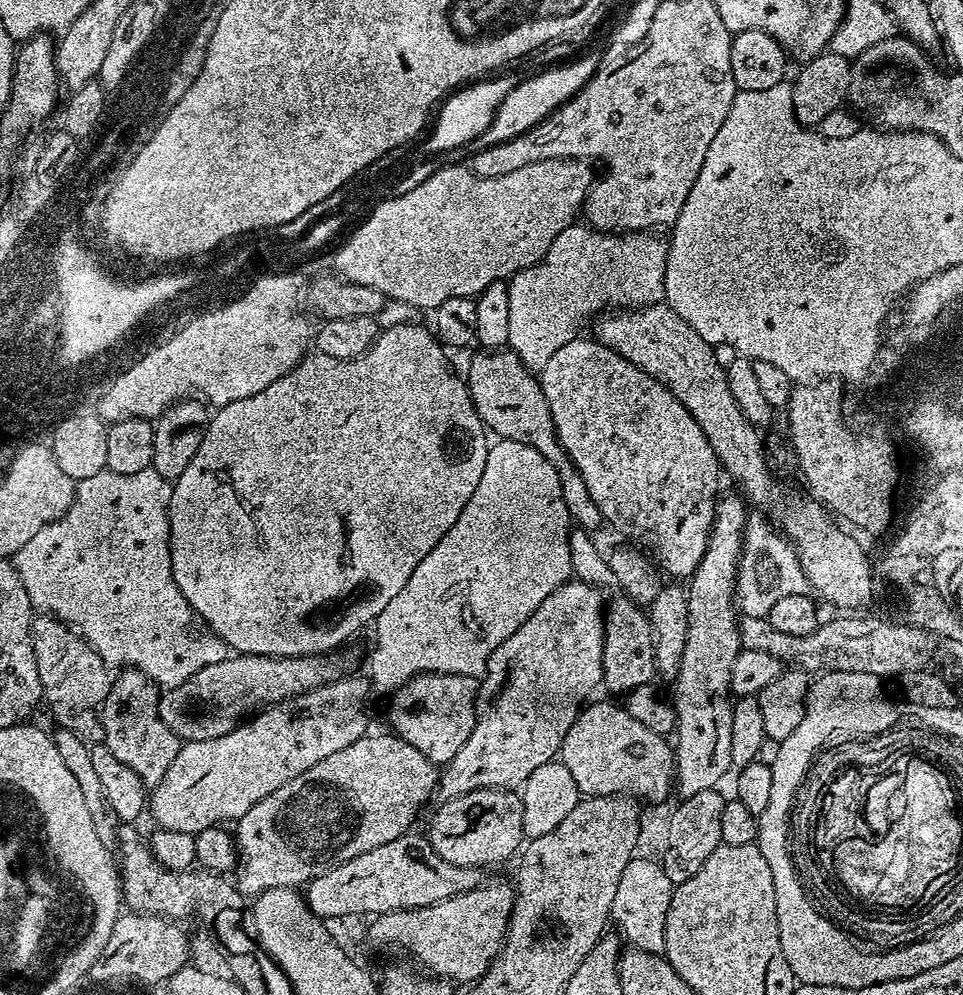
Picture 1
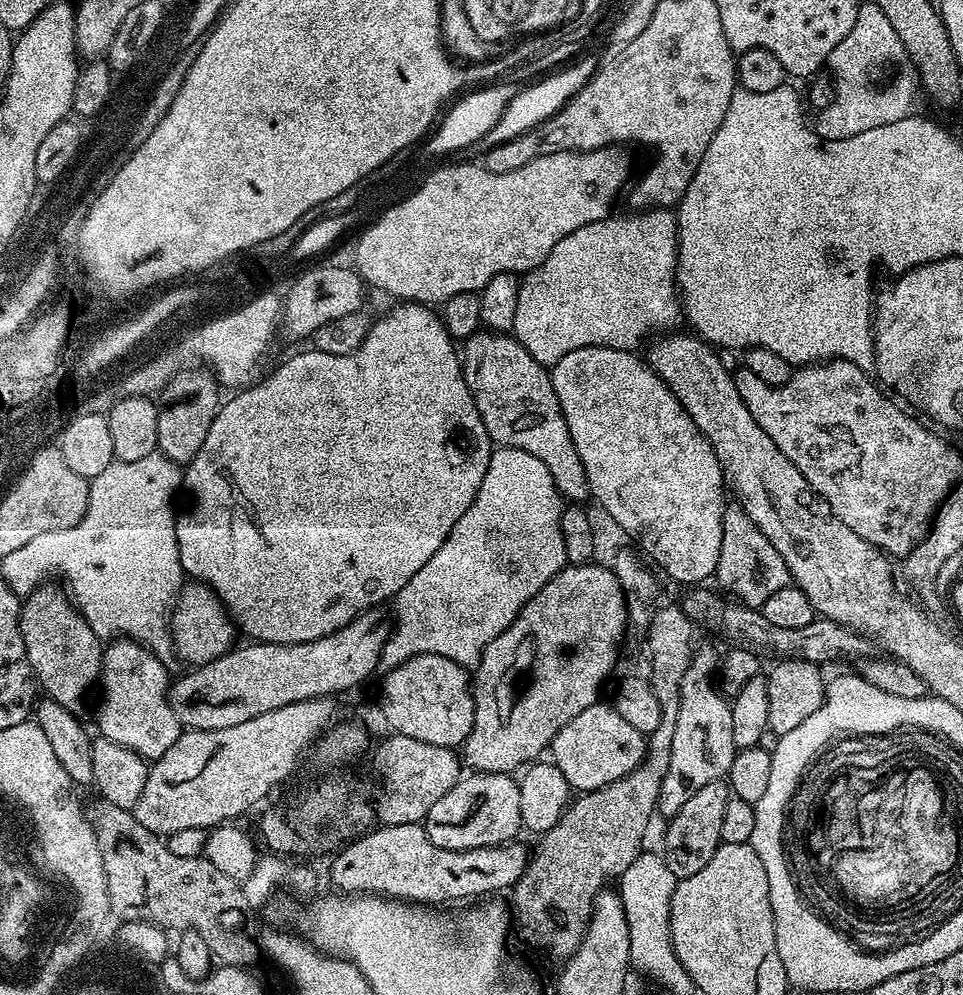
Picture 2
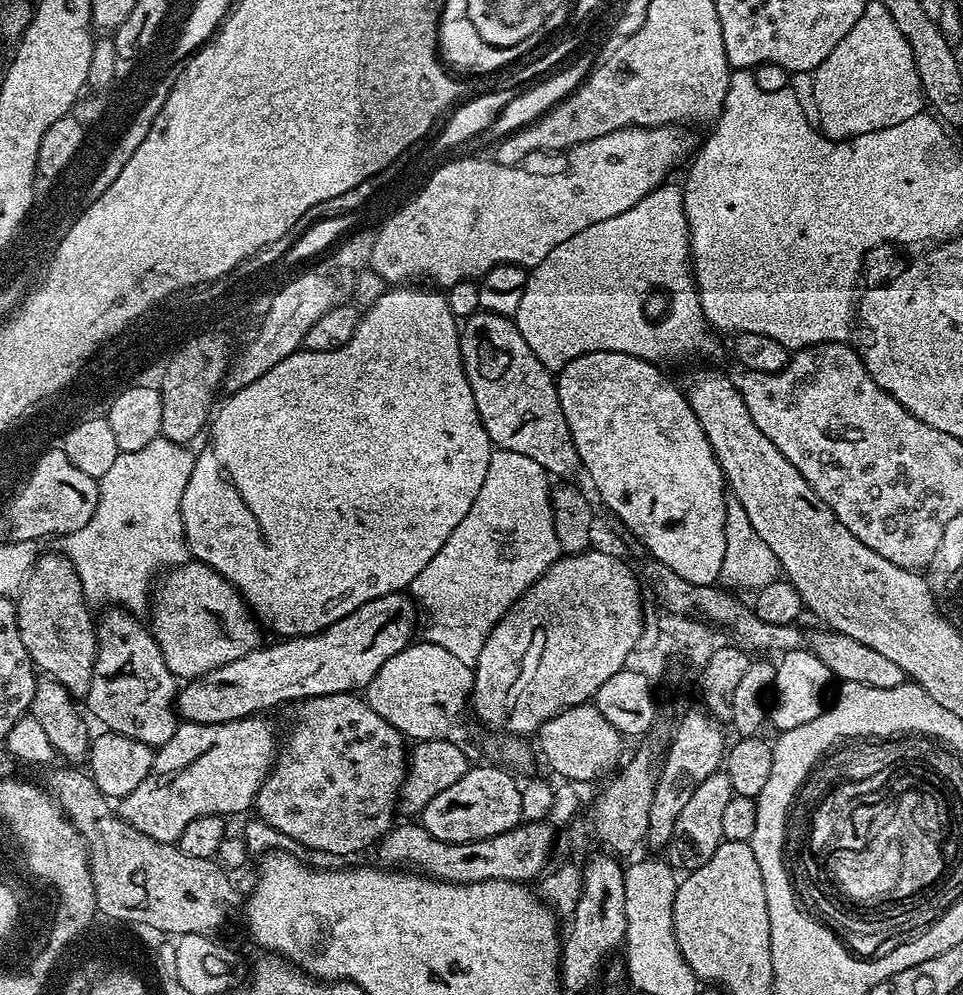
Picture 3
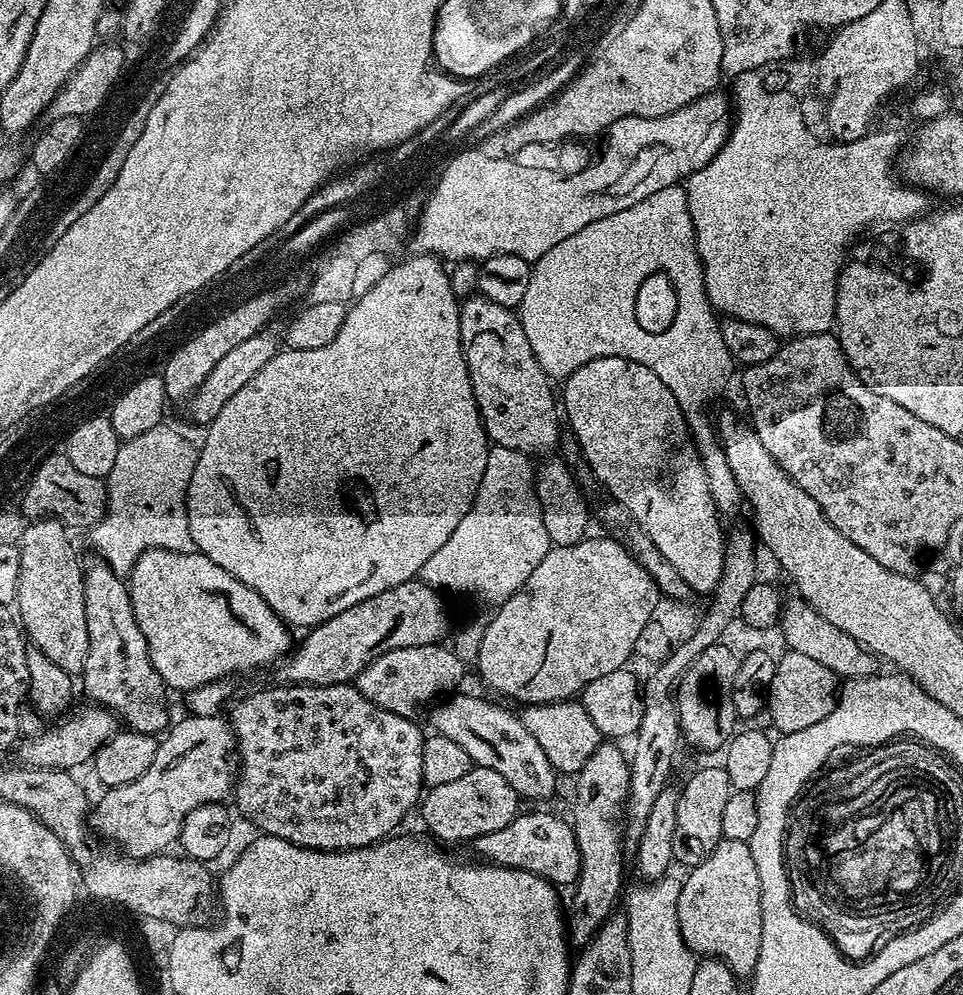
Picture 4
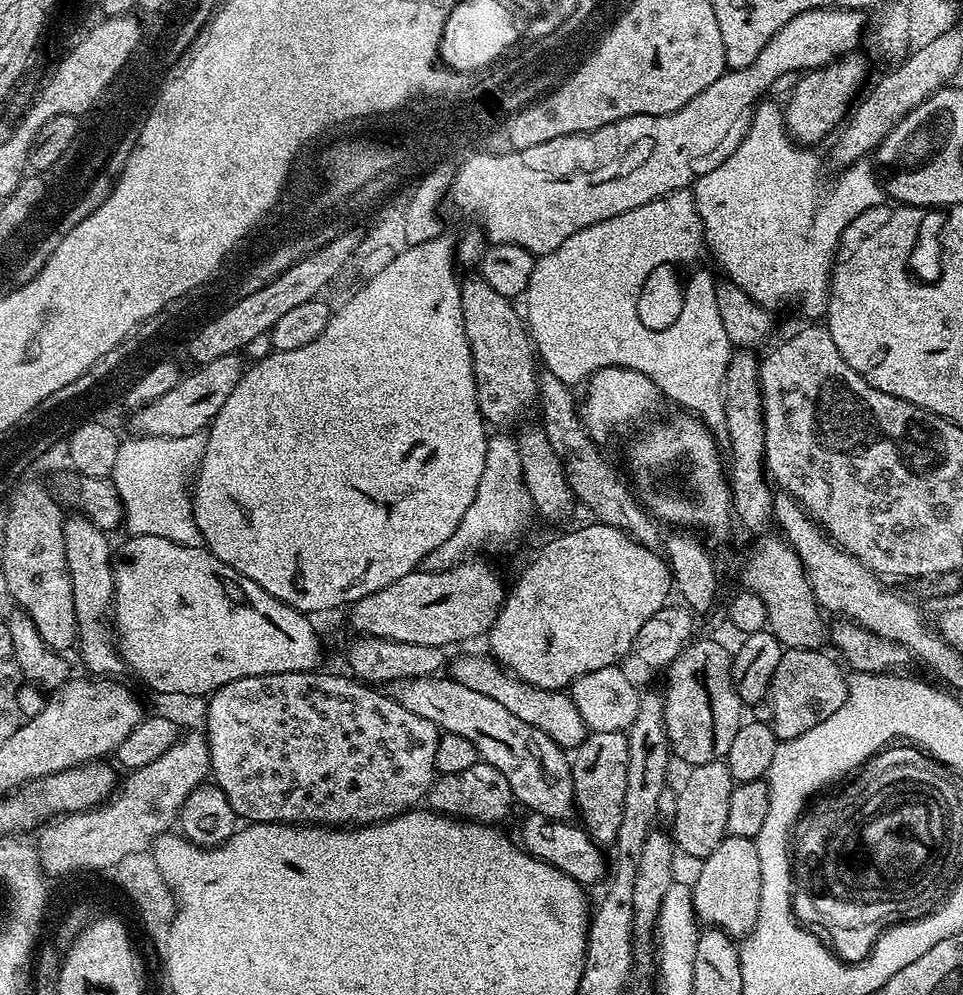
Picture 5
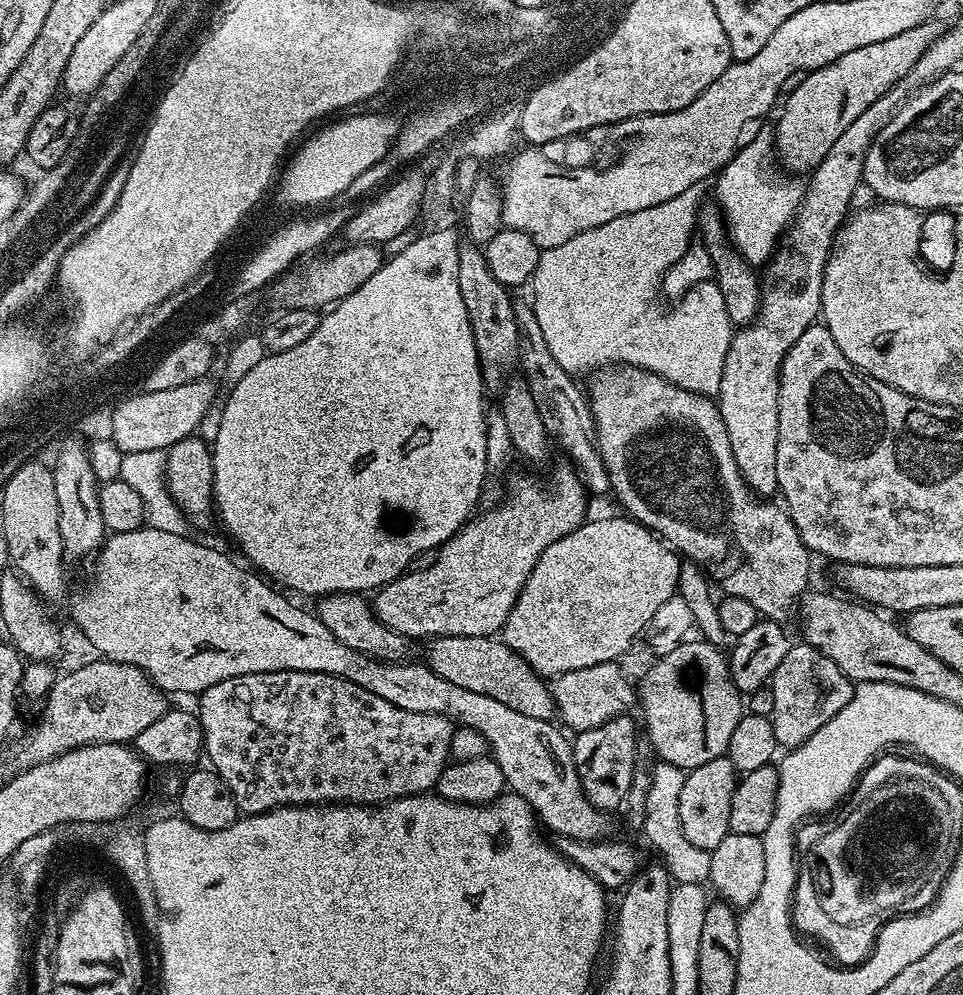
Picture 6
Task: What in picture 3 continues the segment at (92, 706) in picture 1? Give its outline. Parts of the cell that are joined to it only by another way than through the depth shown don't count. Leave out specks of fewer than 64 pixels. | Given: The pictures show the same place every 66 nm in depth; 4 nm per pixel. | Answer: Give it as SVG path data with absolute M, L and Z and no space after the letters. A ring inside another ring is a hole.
M59 551L56 552L48 552L45 556L44 553L37 555L36 563L28 571L28 580L15 601L18 634L22 638L22 646L26 646L26 654L32 660L33 665L47 679L62 682L62 686L66 686L66 690L72 697L84 698L87 697L90 690L92 667L96 661L94 612L88 601L84 599L82 582L78 578L74 566L68 561L67 556Z

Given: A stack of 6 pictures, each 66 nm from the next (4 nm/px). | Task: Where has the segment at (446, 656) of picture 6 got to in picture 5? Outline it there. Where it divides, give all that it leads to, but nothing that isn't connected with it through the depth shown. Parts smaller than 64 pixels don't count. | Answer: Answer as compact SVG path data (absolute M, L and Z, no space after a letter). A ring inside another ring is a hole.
M488 654L485 656L456 656L453 660L451 657L450 668L451 664L451 679L462 682L462 686L470 686L470 690L478 690L478 694L487 694L488 697L494 698L494 702L502 702L502 706L506 706L506 710L510 710L510 714L522 718L522 722L530 722L530 726L542 730L542 734L550 734L550 738L554 738L554 742L558 742L560 748L574 750L588 735L588 727L582 720L582 714L578 714L578 706L574 706L572 697L567 691L555 688L535 688L532 684L527 684L524 680L513 676L508 669L502 667L496 659Z

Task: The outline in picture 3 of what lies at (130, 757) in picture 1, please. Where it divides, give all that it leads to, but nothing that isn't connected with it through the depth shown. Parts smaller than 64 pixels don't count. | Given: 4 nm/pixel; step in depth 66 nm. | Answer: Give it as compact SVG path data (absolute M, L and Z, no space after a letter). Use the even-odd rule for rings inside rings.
M119 606L109 607L108 612L99 613L96 626L96 661L92 667L90 690L86 697L88 708L92 711L91 719L109 732L117 732L126 738L134 738L138 742L146 742L152 749L170 742L174 738L174 730L178 723L176 698L178 680L166 666L162 652L158 650L158 642L151 631L139 624L137 617Z

